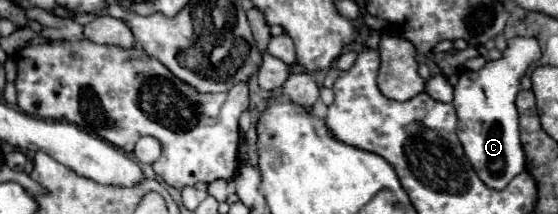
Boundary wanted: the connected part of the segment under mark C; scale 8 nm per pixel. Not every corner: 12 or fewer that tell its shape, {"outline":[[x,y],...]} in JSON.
{"outline":[[535,39],[461,73],[453,107],[475,173],[505,189],[525,171],[515,97]]}

